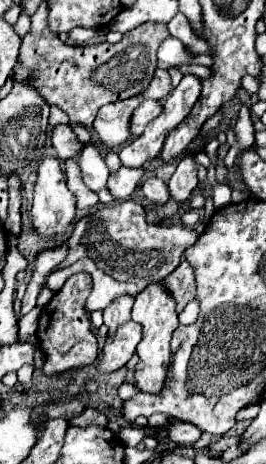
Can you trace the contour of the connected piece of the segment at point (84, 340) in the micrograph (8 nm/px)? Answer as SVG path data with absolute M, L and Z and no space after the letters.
M78 273L72 275L70 281L64 283L64 287L52 297L52 301L42 309L42 315L38 319L38 343L40 351L46 357L46 363L42 367L44 375L60 375L70 369L92 365L98 357L98 341L92 331L92 323L86 315L86 295L90 293L90 275Z

